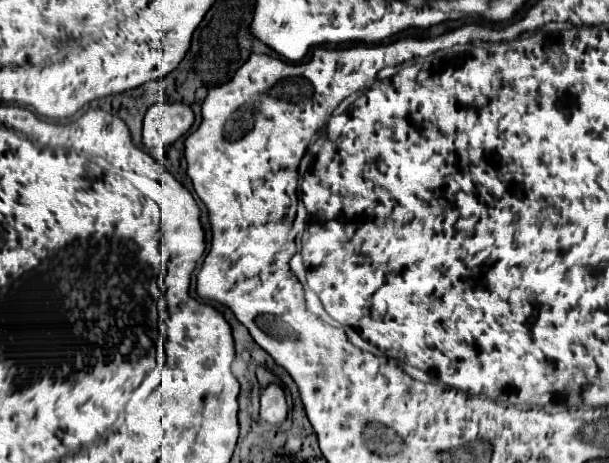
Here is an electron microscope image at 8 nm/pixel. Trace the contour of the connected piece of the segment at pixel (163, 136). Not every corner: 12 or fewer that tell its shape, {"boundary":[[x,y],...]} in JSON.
{"boundary":[[154,104],[142,144],[176,142],[194,124],[186,104]]}

